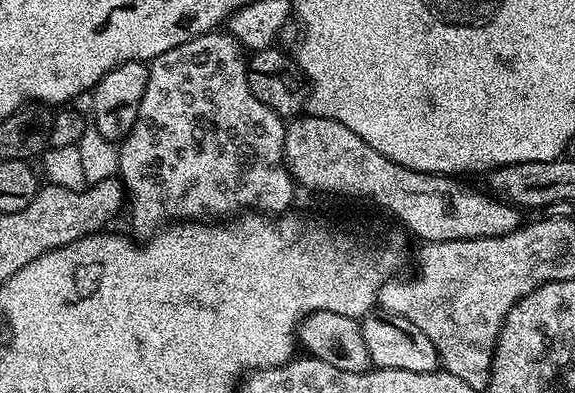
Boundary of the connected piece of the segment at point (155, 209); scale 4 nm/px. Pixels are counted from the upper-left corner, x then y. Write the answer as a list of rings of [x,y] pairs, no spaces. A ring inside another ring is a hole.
[[[223,30],[207,32],[203,36],[193,38],[173,50],[165,50],[165,54],[150,61],[147,69],[147,85],[141,98],[141,106],[137,110],[137,122],[133,122],[133,130],[118,145],[119,169],[118,179],[122,180],[129,193],[129,212],[131,208],[131,224],[139,232],[150,233],[160,226],[166,225],[172,218],[227,218],[244,210],[258,210],[263,214],[283,214],[288,211],[291,199],[295,196],[297,185],[291,179],[286,164],[283,163],[284,117],[277,115],[265,102],[261,102],[253,94],[247,81],[248,61],[243,60],[245,49],[234,36]]]

